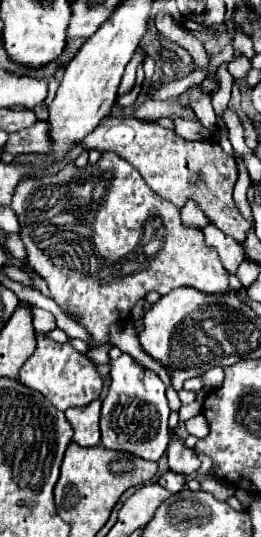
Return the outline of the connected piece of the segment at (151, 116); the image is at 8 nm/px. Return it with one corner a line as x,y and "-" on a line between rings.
174,98
172,100
166,100
166,102
158,102
158,100
146,100
140,110
136,110
134,114
138,120
146,120
146,122
154,122
162,116
168,116
168,118
188,118
188,120
194,120
194,112
192,110
182,110
174,104

